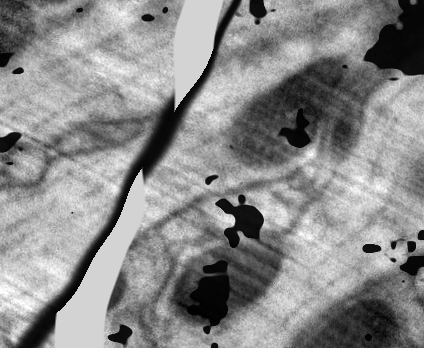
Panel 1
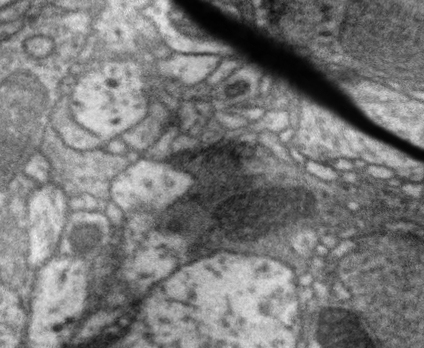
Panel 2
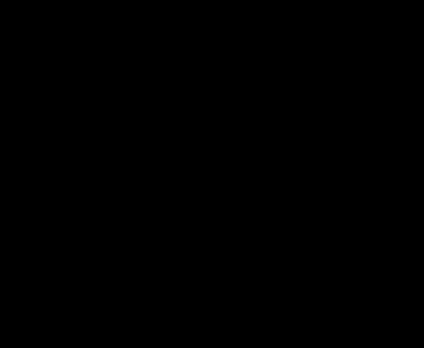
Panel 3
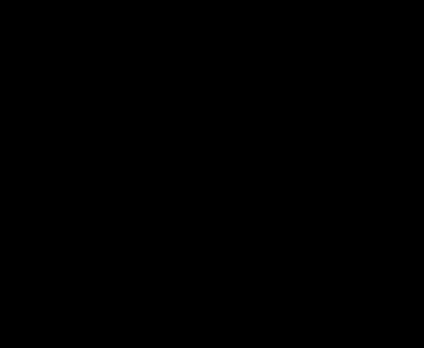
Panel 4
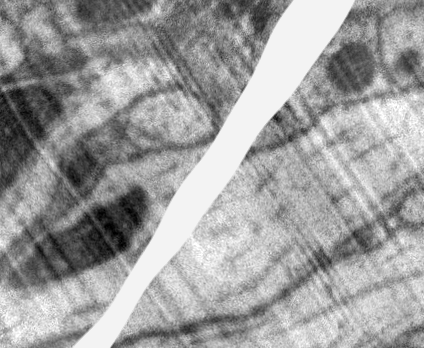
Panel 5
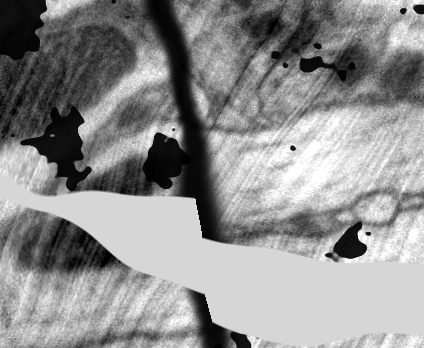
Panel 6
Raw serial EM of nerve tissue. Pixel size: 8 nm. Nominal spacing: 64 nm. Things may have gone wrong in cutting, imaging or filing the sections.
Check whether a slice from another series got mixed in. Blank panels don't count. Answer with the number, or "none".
2

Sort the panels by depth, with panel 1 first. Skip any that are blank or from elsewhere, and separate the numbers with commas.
1, 5, 6

